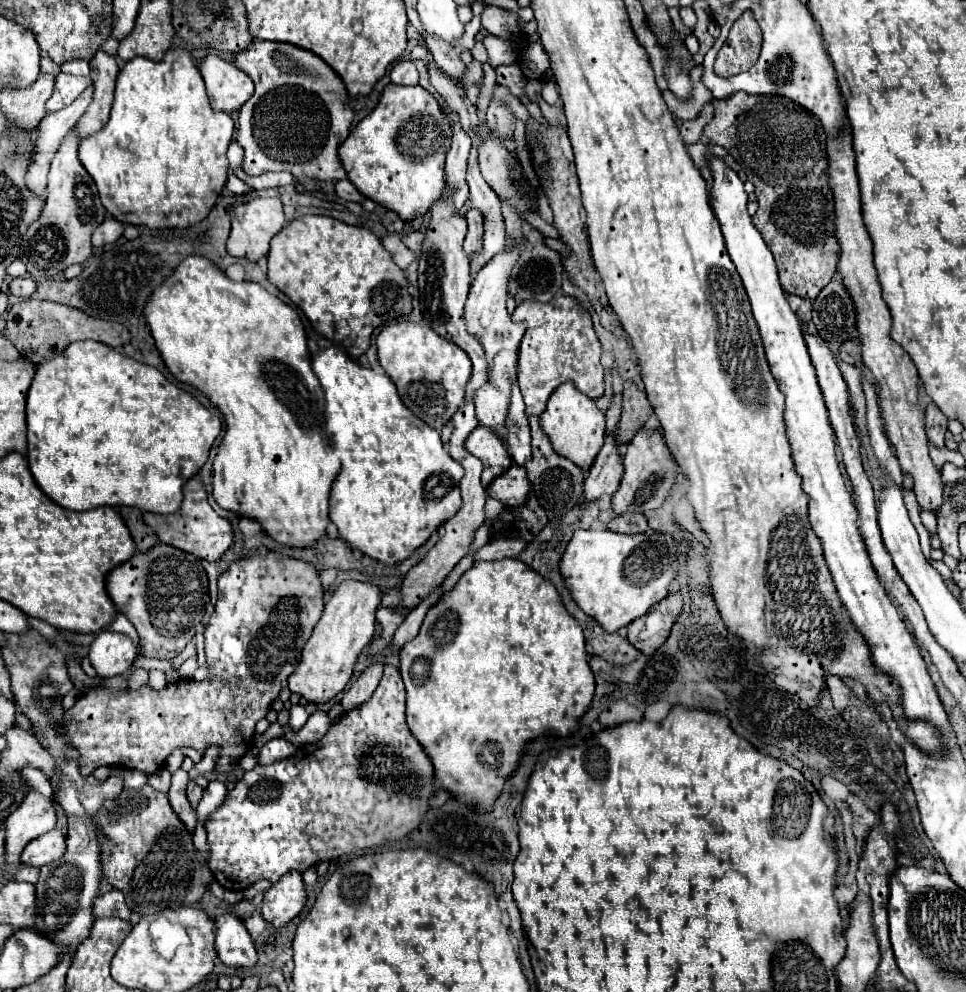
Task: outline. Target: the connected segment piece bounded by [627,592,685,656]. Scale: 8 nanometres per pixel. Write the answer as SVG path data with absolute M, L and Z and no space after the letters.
M679 592L669 594L661 604L655 604L645 616L633 620L627 630L629 630L629 642L643 654L653 654L655 648L659 648L667 638L669 632L679 618L683 610L683 596Z

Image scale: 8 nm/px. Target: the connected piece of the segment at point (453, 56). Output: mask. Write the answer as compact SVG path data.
M423 36L425 42L427 42L427 48L431 50L433 54L433 60L435 64L447 74L451 76L453 80L463 80L465 72L467 72L467 66L461 62L459 58L459 52L453 52L451 48L445 48L445 44L441 44L441 40L433 38L433 36Z

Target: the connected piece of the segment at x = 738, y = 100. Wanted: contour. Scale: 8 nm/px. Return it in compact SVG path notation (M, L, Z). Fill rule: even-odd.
M735 92L729 98L711 100L715 108L713 118L703 128L703 136L709 144L723 146L745 170L747 178L755 184L759 210L753 216L755 228L761 232L765 244L775 256L779 268L779 280L787 294L813 300L821 288L825 288L837 272L837 260L841 246L835 236L835 200L829 188L827 176L827 136L819 120L805 112L805 108L783 100L781 96L751 96Z

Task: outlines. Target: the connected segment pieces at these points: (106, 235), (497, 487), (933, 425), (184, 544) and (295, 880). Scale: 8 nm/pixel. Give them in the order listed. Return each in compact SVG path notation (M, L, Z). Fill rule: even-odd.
M105 218L93 232L93 246L103 246L103 244L111 244L115 242L119 236L123 236L125 226L115 220L115 218Z
M511 466L503 476L495 478L489 486L489 496L501 500L505 506L521 506L531 494L531 482L525 466Z
M927 404L925 410L925 430L927 430L927 438L935 448L943 448L945 446L945 432L947 432L947 418L945 414L933 404Z
M191 478L187 484L185 484L185 500L183 500L183 506L177 514L151 514L151 512L145 512L145 522L157 532L157 538L161 542L167 542L167 544L173 544L175 548L181 548L185 552L191 552L193 556L197 558L203 558L203 560L209 560L209 562L215 562L223 556L223 552L231 546L233 542L233 526L227 518L219 516L207 502L207 492L205 492L205 486L199 478Z
M287 872L277 884L273 884L263 898L263 918L275 928L285 926L305 906L305 884L301 872Z

